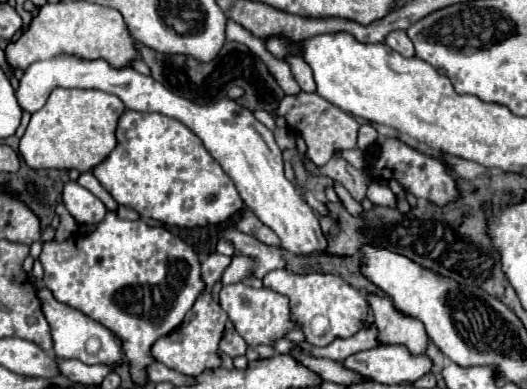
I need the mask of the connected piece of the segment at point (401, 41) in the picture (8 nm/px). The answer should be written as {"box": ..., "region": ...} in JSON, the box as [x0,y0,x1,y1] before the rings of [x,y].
{"box":[384,31,414,57],"region":[[[392,31],[392,33],[388,33],[386,39],[384,39],[384,43],[388,47],[392,47],[394,51],[398,51],[400,55],[404,55],[404,57],[414,57],[414,45],[406,37],[404,31]]]}

